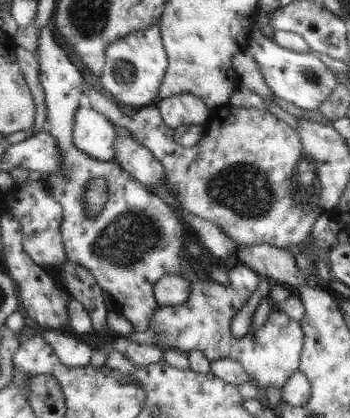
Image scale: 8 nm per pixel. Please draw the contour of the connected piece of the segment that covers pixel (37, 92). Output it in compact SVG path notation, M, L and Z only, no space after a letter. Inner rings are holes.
M16 46L16 59L20 70L24 75L25 81L29 86L34 104L36 104L36 115L34 118L34 127L31 129L33 132L38 133L43 130L44 121L46 117L46 103L45 94L40 84L39 61L34 53L30 53L23 47Z

